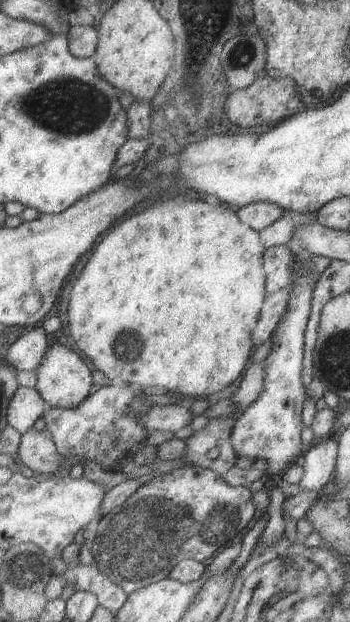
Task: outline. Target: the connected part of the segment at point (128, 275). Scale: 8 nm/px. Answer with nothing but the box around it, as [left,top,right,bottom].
[67,192,264,398]

